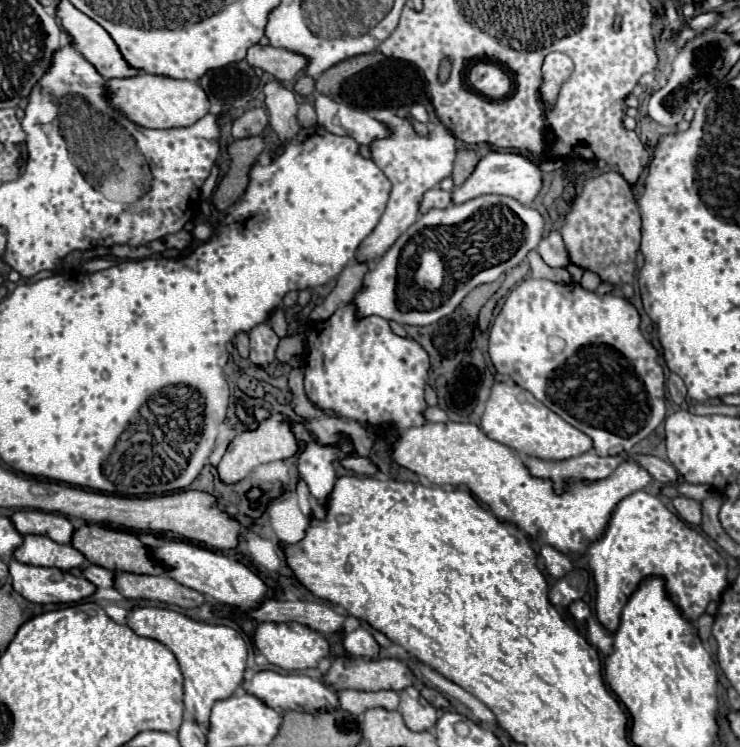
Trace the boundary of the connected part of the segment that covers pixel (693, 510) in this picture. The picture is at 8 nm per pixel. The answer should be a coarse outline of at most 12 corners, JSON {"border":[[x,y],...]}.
{"border":[[688,497],[672,499],[684,521],[698,525],[702,509]]}

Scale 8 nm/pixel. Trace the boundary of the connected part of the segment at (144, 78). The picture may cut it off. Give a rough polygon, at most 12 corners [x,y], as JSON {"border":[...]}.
{"border":[[140,73],[108,79],[110,105],[146,129],[210,111],[198,83]]}

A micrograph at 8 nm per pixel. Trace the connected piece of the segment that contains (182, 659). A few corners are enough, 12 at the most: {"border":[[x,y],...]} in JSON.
{"border":[[160,607],[128,627],[160,641],[184,675],[186,713],[212,705],[242,685],[246,643],[224,625]]}

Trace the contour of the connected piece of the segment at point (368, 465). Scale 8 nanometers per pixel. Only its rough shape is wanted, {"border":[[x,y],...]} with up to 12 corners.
{"border":[[304,425],[292,433],[304,443],[298,471],[322,507],[336,479],[334,463],[378,475],[368,457],[352,455],[346,437],[322,445]]}

